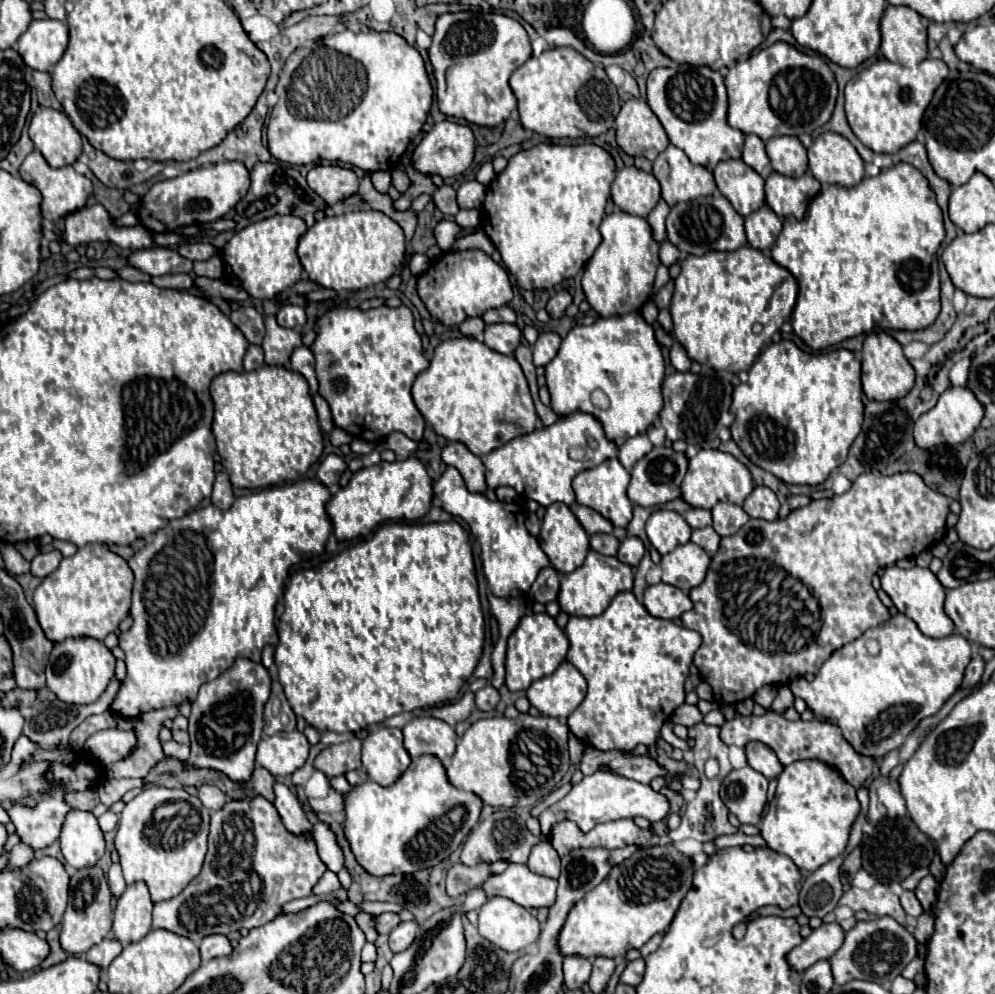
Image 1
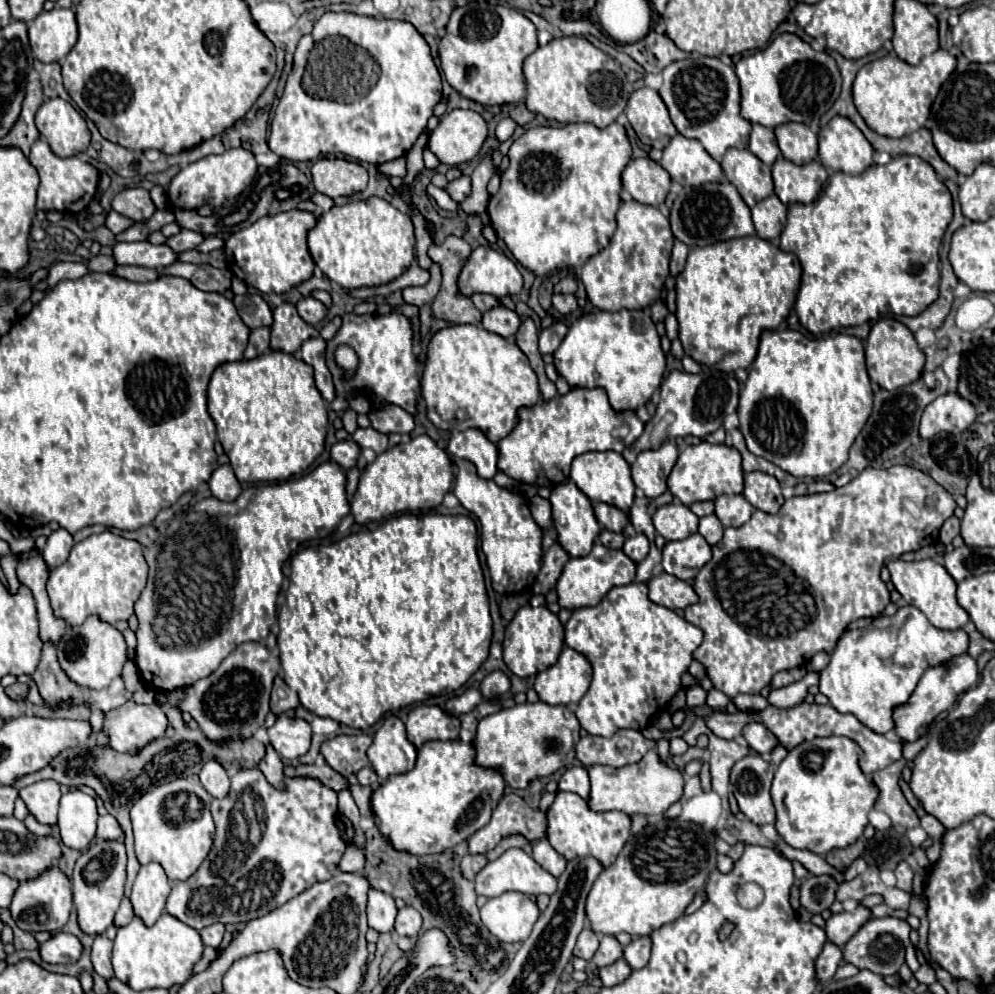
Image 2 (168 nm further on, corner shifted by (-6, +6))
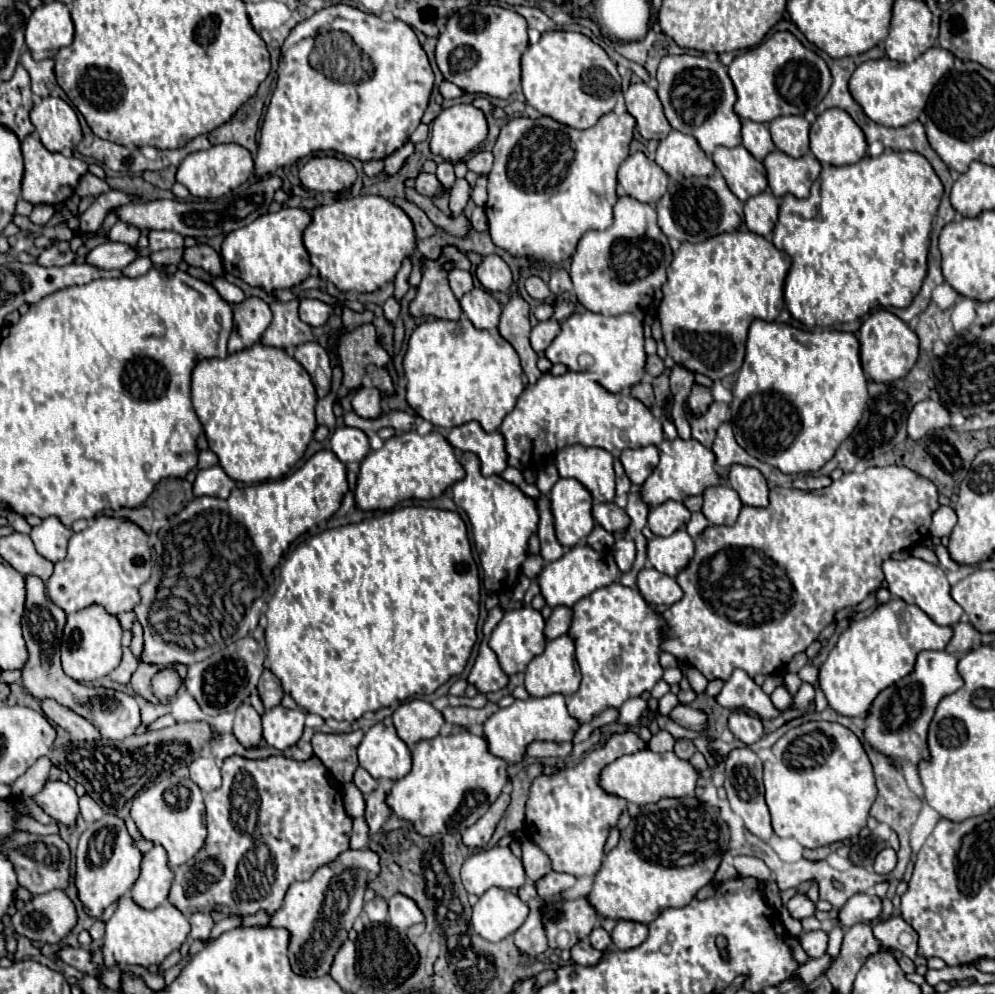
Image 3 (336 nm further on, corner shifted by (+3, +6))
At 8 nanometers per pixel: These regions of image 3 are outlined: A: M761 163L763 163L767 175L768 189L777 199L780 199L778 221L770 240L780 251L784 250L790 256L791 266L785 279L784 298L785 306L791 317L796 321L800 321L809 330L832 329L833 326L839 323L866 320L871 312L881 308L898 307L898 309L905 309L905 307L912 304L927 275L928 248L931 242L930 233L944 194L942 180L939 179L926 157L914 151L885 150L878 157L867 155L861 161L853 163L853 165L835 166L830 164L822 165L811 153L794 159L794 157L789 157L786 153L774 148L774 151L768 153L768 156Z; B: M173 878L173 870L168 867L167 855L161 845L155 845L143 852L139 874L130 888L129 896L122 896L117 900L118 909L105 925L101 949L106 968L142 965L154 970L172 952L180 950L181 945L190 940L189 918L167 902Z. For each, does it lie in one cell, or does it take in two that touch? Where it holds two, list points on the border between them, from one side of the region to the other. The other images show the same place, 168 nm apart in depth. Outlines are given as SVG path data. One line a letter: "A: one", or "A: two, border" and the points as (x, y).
A: two, border (822, 165), (806, 198), (798, 198), (791, 194), (783, 194), (779, 198)
B: two, border (129, 895), (139, 906), (146, 909), (154, 908), (167, 902)

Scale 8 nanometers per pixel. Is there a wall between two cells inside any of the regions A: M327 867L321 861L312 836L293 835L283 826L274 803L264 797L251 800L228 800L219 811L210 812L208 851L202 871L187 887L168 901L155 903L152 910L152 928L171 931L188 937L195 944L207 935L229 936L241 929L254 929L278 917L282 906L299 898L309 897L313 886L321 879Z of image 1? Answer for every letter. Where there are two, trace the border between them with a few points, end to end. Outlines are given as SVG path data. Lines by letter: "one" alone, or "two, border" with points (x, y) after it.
A: one

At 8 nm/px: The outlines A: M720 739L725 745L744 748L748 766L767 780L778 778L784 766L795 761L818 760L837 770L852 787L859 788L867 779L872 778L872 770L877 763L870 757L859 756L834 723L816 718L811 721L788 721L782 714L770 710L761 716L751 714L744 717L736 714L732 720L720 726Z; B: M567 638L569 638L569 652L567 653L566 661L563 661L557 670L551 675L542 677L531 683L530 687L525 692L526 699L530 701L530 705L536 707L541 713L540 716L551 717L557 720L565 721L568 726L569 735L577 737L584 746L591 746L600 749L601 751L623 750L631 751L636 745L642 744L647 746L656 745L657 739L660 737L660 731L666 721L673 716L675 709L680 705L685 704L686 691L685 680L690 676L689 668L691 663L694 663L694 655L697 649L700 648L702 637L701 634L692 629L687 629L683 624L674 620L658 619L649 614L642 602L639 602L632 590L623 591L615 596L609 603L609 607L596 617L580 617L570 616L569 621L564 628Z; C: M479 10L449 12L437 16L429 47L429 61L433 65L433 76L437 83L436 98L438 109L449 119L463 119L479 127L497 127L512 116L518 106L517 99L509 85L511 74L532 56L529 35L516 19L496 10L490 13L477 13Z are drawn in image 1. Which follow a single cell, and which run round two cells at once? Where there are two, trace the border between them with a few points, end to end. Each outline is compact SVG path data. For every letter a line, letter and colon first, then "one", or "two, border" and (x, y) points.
A: two, border (743, 747), (752, 741), (764, 742), (784, 765)
B: two, border (566, 659), (586, 681), (586, 692), (582, 701), (568, 715), (565, 721)
C: one

